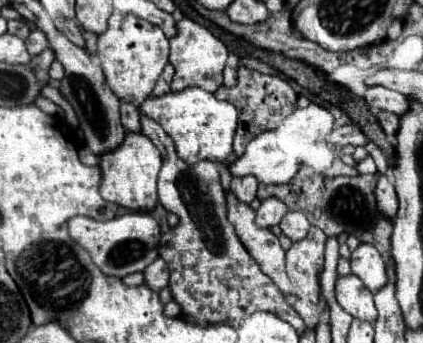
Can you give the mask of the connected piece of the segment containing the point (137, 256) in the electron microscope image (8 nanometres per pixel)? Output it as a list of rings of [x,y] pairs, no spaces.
[[[132,211],[110,221],[98,221],[92,217],[72,217],[68,221],[70,237],[82,245],[92,261],[102,269],[106,275],[124,277],[136,271],[144,271],[156,257],[158,257],[158,243],[160,243],[160,227],[154,217],[146,211]]]

